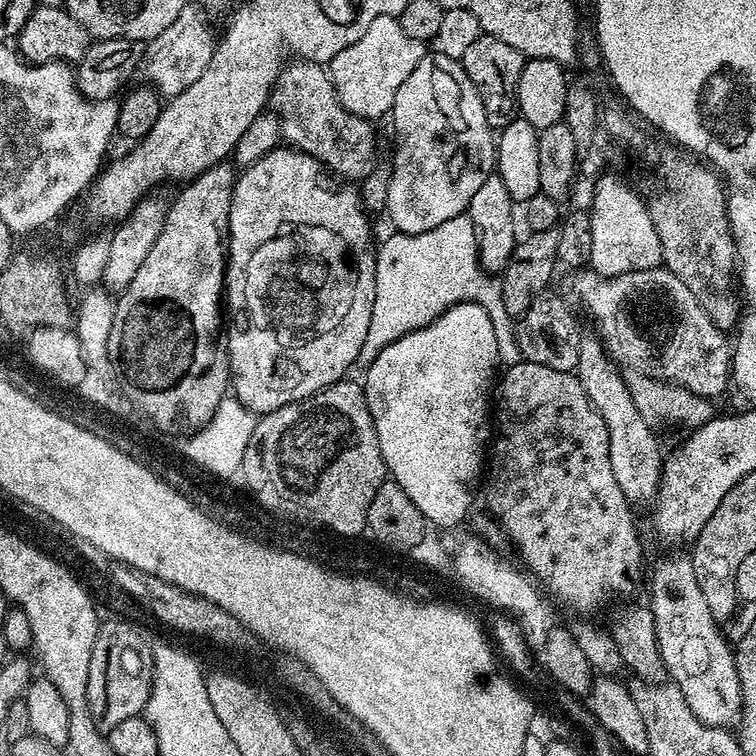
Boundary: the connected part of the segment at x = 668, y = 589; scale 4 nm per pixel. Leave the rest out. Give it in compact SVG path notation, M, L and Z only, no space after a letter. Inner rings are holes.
M676 552L673 556L664 556L657 562L652 572L652 604L650 603L652 621L656 631L656 641L660 647L660 663L665 673L669 672L671 683L682 690L682 698L703 724L714 728L731 729L740 719L742 686L736 669L736 657L733 645L724 641L720 633L721 625L710 614L706 598L702 595L702 586L698 586L691 555Z

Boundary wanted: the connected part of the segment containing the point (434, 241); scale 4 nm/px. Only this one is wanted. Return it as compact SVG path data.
M455 216L438 226L434 230L426 230L422 234L408 236L404 232L393 231L384 241L379 241L376 248L376 293L374 294L374 306L370 314L370 330L366 330L366 342L362 342L359 363L367 366L383 348L398 342L406 334L414 330L426 327L442 315L447 308L455 304L471 304L473 302L483 306L490 314L490 322L494 322L494 330L498 338L498 350L500 351L500 364L519 364L521 341L516 340L516 332L512 329L514 318L506 312L500 293L499 279L488 275L480 266L480 251L476 245L476 227L472 219L467 216Z

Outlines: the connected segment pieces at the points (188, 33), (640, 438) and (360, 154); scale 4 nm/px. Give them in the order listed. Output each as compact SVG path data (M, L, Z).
M185 3L178 18L174 18L174 22L170 22L170 26L166 26L166 30L158 34L158 38L147 41L142 52L142 72L144 68L144 76L148 79L145 81L155 88L161 97L171 98L182 94L182 90L186 90L186 86L194 86L202 70L210 66L210 58L217 41L214 36L212 38L212 28L208 25L208 20L209 13L205 12L199 3Z
M585 335L579 343L578 366L574 375L582 382L582 390L590 398L592 405L602 414L610 434L610 466L614 469L614 478L622 486L622 494L633 505L639 506L643 500L655 501L660 488L660 469L662 452L660 444L652 433L653 425L638 414L634 398L630 396L625 373L608 354L607 348L595 335Z
M299 58L291 62L281 67L280 77L276 79L270 97L271 111L280 120L281 139L289 147L313 157L339 177L349 181L364 179L376 164L373 123L342 106L325 65Z

